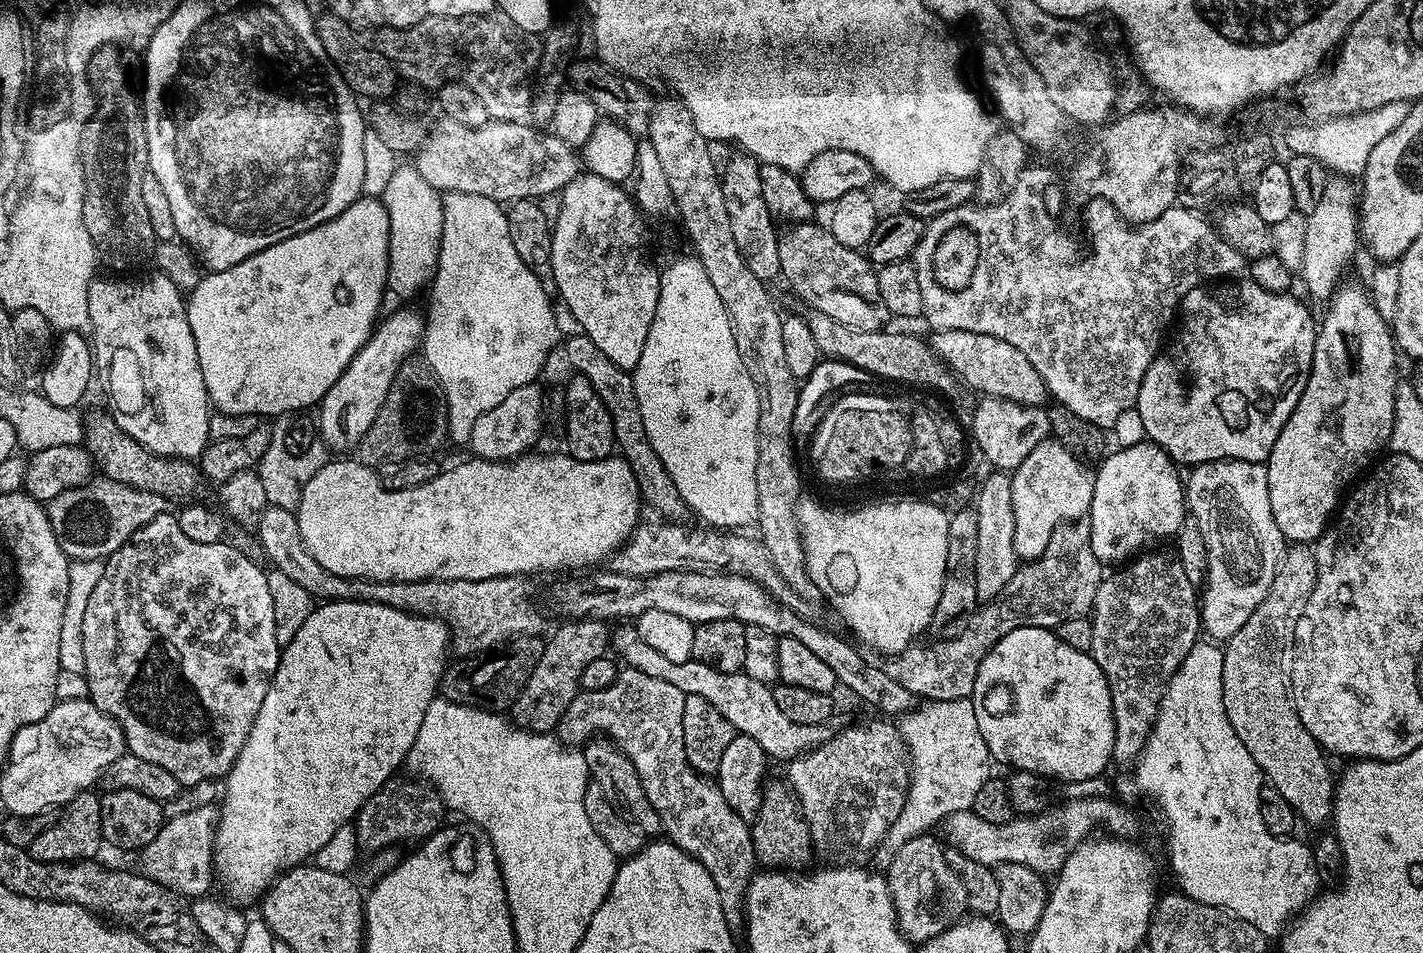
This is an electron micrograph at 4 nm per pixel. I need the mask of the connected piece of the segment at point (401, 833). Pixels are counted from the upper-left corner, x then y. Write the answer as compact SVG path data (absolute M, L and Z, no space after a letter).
M393 778L386 781L378 791L372 795L362 806L356 816L354 829L356 843L373 854L379 854L395 847L396 843L408 838L416 837L417 840L431 836L442 826L444 814L443 801L429 787L419 779L400 780Z

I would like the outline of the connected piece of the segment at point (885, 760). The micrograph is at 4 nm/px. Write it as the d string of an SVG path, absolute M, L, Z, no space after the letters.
M876 718L880 720L864 720L861 722L860 725L857 726L857 728L844 728L839 731L837 731L835 734L833 734L830 739L824 744L820 744L817 746L817 748L813 748L811 752L804 753L803 756L797 756L796 759L787 761L786 768L788 768L788 776L786 775L786 783L789 788L792 790L792 795L796 797L798 801L798 807L803 815L803 818L806 823L808 823L808 834L811 840L811 843L814 845L814 848L817 848L818 851L821 852L822 855L825 856L825 861L831 862L833 865L836 866L860 866L865 863L864 859L866 861L873 855L873 852L877 848L880 842L882 842L883 835L886 834L888 829L890 829L890 826L894 825L894 822L898 819L898 814L902 813L903 803L906 802L907 798L907 790L909 785L909 756L908 756L908 750L907 746L904 744L904 740L900 736L900 729L897 727L895 723L889 722L887 719L884 718Z

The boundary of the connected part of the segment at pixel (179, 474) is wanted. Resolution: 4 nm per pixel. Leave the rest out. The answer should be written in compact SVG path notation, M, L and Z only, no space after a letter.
M107 411L96 412L84 421L83 447L91 454L95 467L100 468L109 480L117 480L129 484L131 488L154 492L170 502L187 501L196 498L200 487L206 484L205 477L199 467L191 459L159 456L148 452L138 441L130 438L130 434L123 432L116 419Z

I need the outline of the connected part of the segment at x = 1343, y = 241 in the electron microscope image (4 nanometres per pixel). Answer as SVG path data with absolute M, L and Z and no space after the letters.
M1342 176L1330 178L1321 201L1306 214L1305 253L1300 275L1307 290L1321 302L1335 295L1338 280L1360 242L1358 194L1350 183Z

